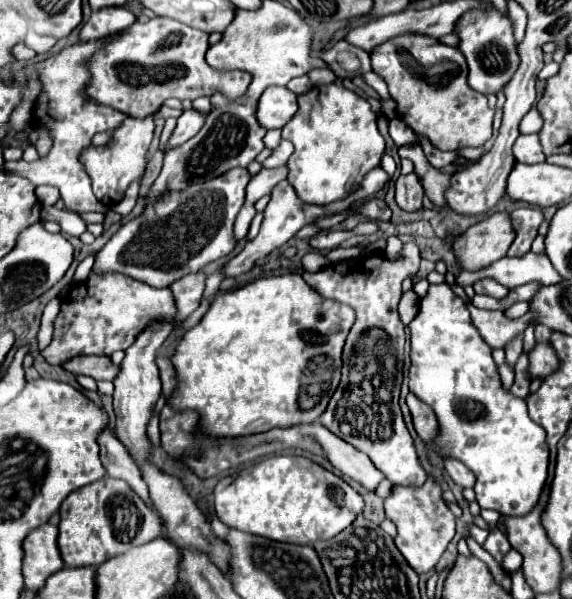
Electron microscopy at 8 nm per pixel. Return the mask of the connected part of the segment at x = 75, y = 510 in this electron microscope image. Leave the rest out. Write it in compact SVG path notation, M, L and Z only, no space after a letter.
M108 476L74 490L60 506L60 518L58 546L66 566L100 566L130 546L154 540L164 530L160 516L124 480Z

